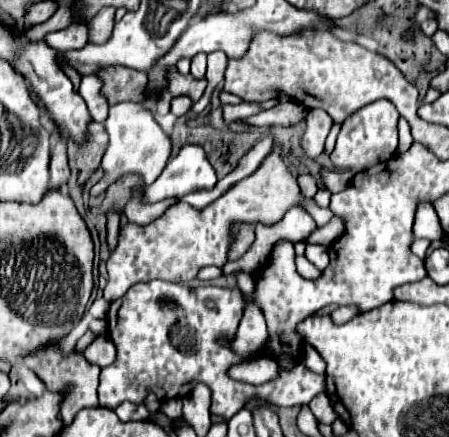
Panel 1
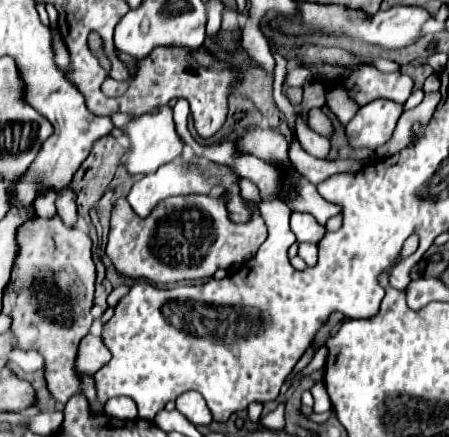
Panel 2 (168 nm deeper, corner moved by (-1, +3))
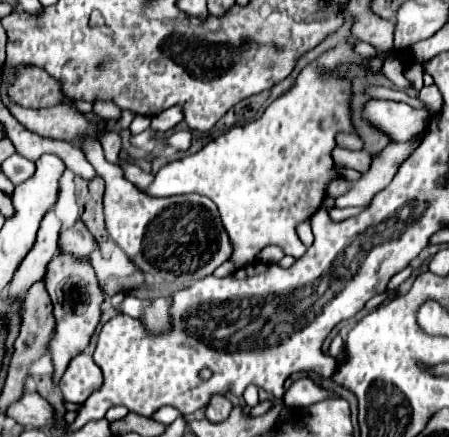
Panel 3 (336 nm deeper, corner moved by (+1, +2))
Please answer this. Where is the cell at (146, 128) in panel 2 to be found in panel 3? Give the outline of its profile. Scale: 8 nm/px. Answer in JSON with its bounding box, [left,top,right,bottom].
[167,131,193,151]

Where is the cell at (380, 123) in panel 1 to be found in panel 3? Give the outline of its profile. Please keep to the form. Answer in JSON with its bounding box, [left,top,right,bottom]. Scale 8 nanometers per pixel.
[365,99,431,141]

